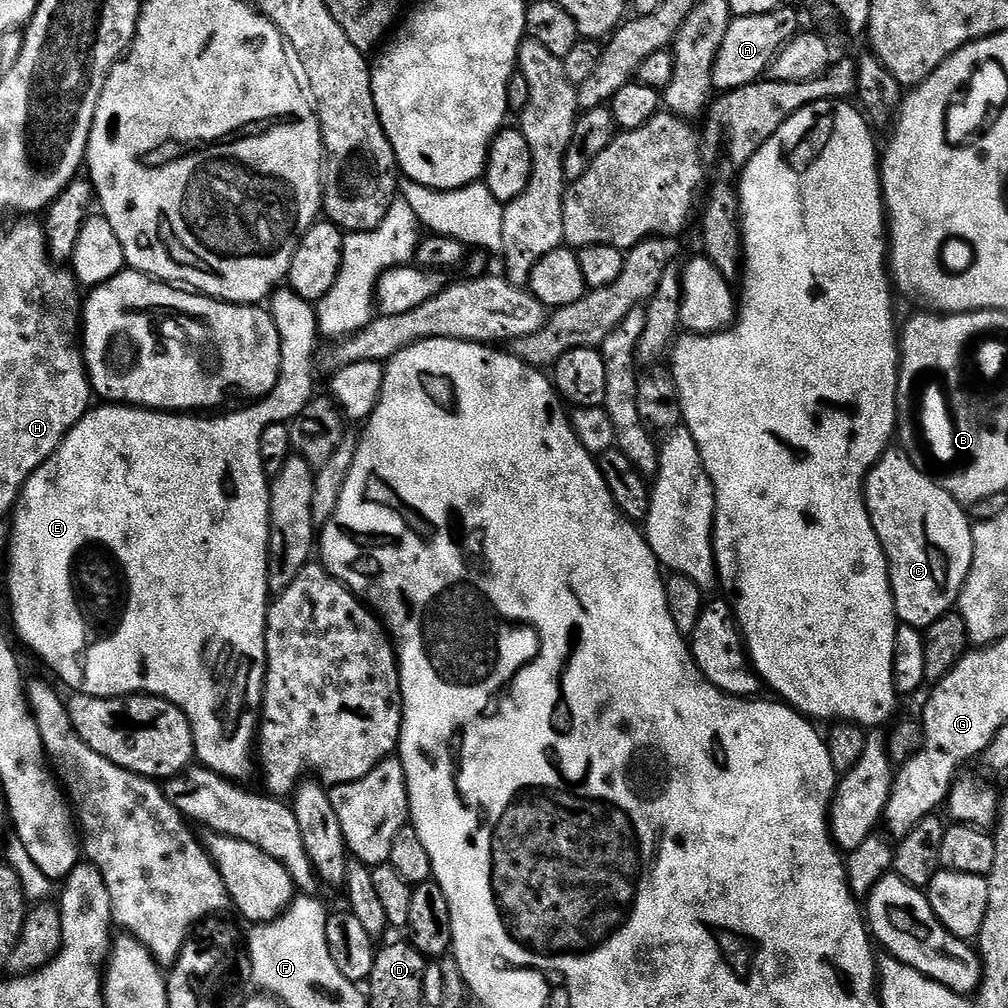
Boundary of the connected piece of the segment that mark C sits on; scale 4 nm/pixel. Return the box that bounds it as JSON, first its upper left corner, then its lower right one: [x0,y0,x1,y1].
[864,446,974,630]

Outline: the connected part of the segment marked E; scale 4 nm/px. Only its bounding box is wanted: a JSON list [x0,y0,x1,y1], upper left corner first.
[8,286,322,782]

